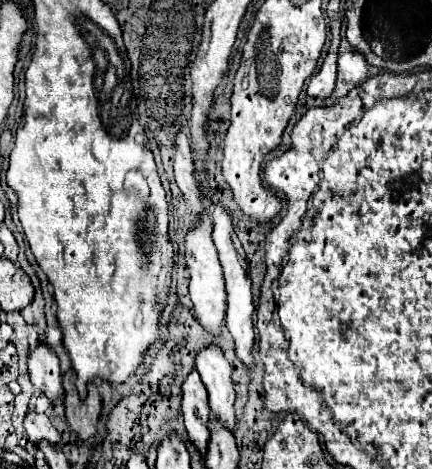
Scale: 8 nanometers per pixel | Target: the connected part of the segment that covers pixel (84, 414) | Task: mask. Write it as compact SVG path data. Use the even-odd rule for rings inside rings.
M70 369L66 375L64 375L64 407L66 407L66 421L68 421L68 427L76 433L76 437L80 441L88 441L96 435L98 431L98 417L100 417L100 409L102 409L102 401L100 401L100 393L98 393L98 387L90 387L88 389L88 397L86 401L82 401L78 397L78 391L76 391L76 375L74 371Z

